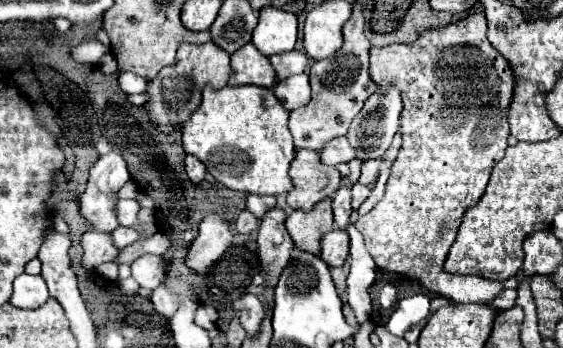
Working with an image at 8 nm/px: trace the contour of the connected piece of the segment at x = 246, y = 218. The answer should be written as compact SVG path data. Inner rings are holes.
M242 210L238 214L238 232L240 234L250 234L256 228L258 228L258 218L254 214L250 214L248 210Z

